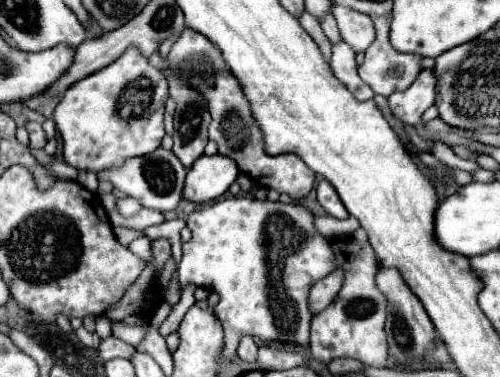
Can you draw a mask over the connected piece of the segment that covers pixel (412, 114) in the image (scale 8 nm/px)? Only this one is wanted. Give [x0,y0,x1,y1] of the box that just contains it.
[387,69,437,125]

